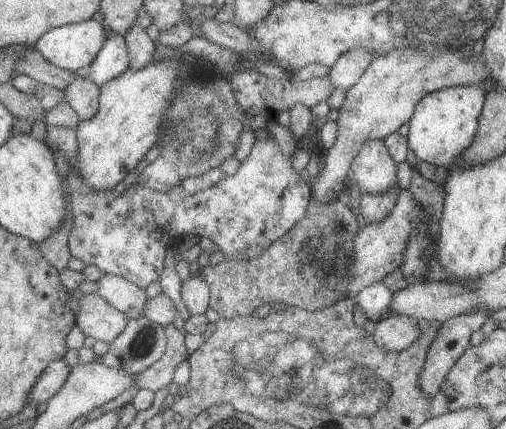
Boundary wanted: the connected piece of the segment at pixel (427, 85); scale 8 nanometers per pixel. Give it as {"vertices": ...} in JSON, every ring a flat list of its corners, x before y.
{"vertices":[[446,47,418,50,416,48,404,48,389,51,387,54,375,55,360,81,357,81,356,85,347,90,346,100,333,115,337,122,339,134,333,147,321,152,326,153,326,165,316,179,314,189,311,191,312,198,323,204,338,200,339,194,346,189,346,185,350,181,351,163,354,157,358,155,364,142,384,139,387,135,396,132,402,124,409,122,415,112,416,104,425,95,452,86,482,85,485,79,489,78,489,67,485,66,481,55,472,54,470,57,464,57,461,51,461,49,450,50]]}

